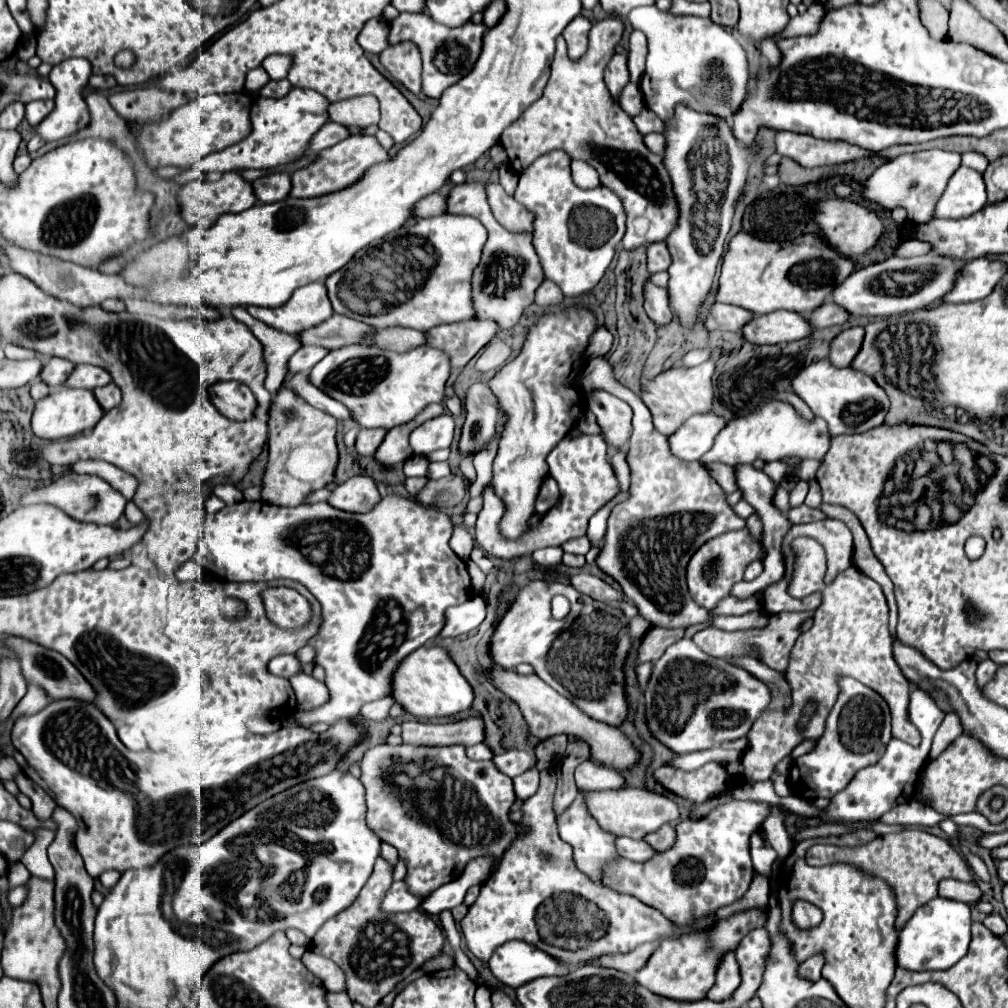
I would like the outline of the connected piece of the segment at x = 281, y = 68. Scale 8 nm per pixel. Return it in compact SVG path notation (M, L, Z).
M274 54L274 56L268 56L268 58L262 62L262 68L268 72L268 76L270 76L272 80L282 80L282 78L286 78L286 74L288 74L290 62L292 62L290 56Z

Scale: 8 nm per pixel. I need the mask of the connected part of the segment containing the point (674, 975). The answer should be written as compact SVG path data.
M748 910L742 914L734 914L728 920L718 920L714 928L710 928L704 934L692 934L682 936L676 942L664 942L660 948L652 954L648 964L636 974L636 980L644 984L650 992L656 992L666 998L674 1000L702 1000L706 998L706 992L714 984L714 970L720 960L720 956L728 950L734 950L750 930L762 928L766 920L764 910Z

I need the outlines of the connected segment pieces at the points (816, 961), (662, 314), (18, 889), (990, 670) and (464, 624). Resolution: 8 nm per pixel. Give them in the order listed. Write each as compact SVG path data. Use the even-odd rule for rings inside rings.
M814 954L814 956L810 956L808 960L804 960L804 962L800 964L800 976L808 978L808 980L818 980L824 962L826 962L826 960L824 960L822 954Z
M652 282L646 284L646 296L644 296L644 308L650 320L656 326L668 326L672 322L672 310L668 304L668 292L666 288L658 288Z
M28 884L14 886L14 888L8 892L8 902L10 902L14 908L22 906L22 904L26 902L26 898L28 898Z
M989 658L978 664L978 670L976 670L976 680L978 680L978 686L982 688L988 680L992 680L992 676L995 675L998 666Z
M480 596L466 600L460 606L452 606L446 612L446 622L440 632L442 638L456 638L472 632L486 618L486 602Z

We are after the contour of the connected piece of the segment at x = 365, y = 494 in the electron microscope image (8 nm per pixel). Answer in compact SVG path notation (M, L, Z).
M352 476L344 484L332 490L328 502L334 508L348 510L348 512L368 512L380 500L376 482L368 476Z

